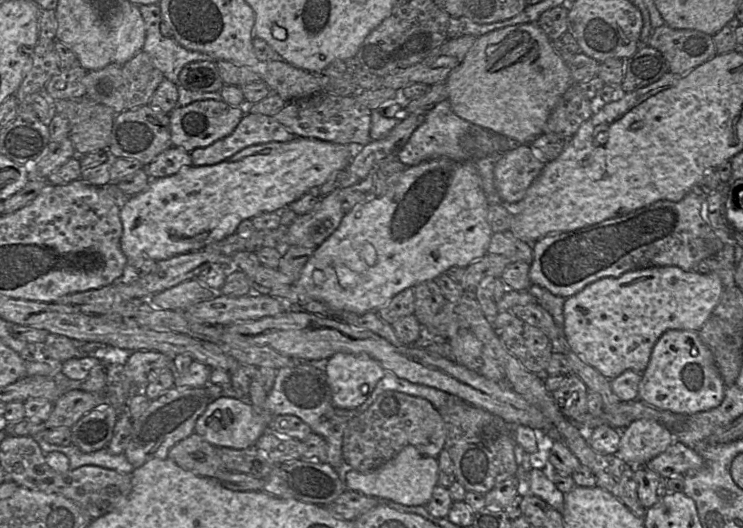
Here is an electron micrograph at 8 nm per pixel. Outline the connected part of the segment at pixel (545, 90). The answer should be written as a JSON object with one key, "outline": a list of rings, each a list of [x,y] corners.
{"outline":[[[536,22],[515,24],[478,36],[472,47],[467,52],[463,62],[450,73],[445,81],[445,85],[448,90],[448,100],[456,115],[484,129],[491,130],[508,138],[514,139],[520,145],[531,144],[538,136],[544,133],[543,131],[548,117],[558,104],[563,94],[573,83],[574,81],[567,64],[553,50],[551,40]]]}

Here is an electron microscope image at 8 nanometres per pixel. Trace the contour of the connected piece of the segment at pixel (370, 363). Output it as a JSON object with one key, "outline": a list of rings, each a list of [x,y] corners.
{"outline":[[[336,353],[323,363],[323,370],[332,393],[333,405],[347,410],[363,404],[386,374],[382,366],[367,354]]]}

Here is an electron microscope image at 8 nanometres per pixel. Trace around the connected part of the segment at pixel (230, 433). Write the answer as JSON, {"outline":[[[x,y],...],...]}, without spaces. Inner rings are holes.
{"outline":[[[221,397],[211,401],[197,419],[194,432],[215,447],[247,449],[268,429],[266,421],[257,414],[250,403],[240,399]]]}

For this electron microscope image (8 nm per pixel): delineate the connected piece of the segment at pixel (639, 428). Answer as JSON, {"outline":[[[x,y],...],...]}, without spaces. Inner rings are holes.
{"outline":[[[652,419],[633,421],[622,431],[617,457],[625,461],[635,472],[654,457],[663,453],[674,442],[672,432]]]}

